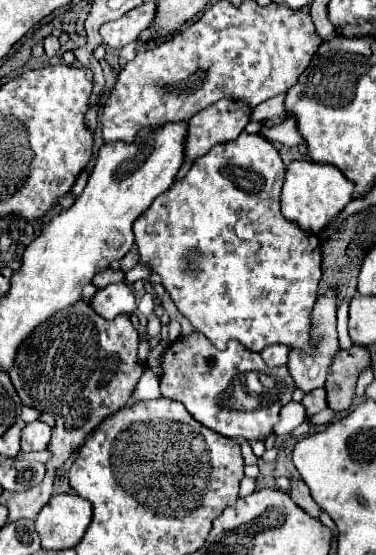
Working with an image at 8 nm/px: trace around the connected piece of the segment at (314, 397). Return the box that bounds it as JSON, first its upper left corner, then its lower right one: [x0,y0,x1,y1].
[301,387,327,417]

